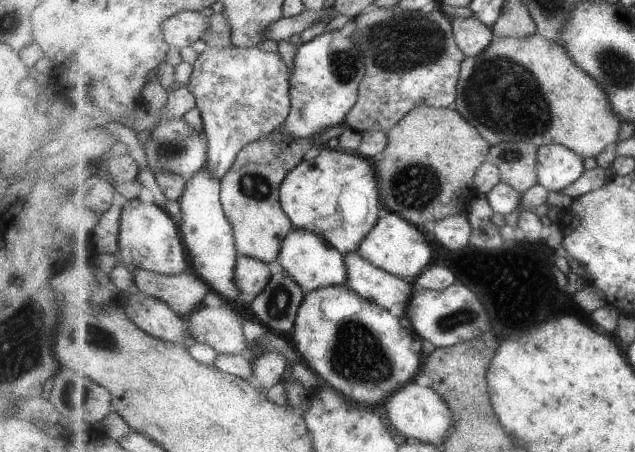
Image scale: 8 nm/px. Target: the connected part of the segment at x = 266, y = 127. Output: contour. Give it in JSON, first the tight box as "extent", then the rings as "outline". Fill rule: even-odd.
{"extent":[187,45,292,180],"outline":[[[235,45],[208,47],[193,65],[194,72],[187,86],[197,98],[209,139],[207,170],[213,178],[221,180],[247,144],[267,138],[287,120],[292,106],[292,72],[278,51]]]}

